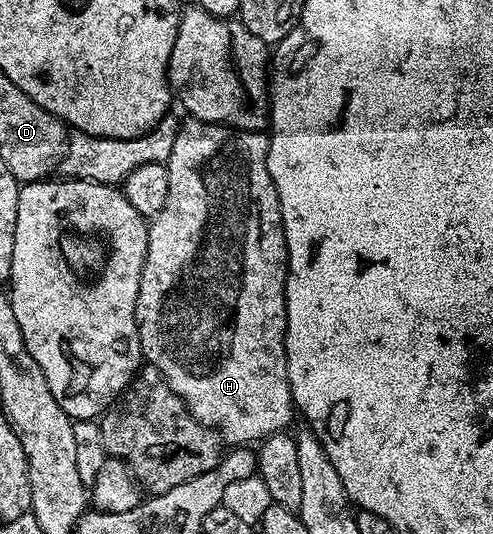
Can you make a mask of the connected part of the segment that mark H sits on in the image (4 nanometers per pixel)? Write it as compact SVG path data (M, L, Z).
M188 118L180 122L177 141L173 141L173 153L167 158L169 173L169 197L165 205L147 224L147 252L141 285L137 293L135 320L139 326L139 340L143 358L156 371L163 374L163 380L181 397L189 413L202 427L212 427L218 431L227 445L251 445L267 436L288 430L291 418L296 418L295 397L291 393L291 383L287 380L287 350L285 349L285 329L287 328L287 306L285 305L285 285L287 284L287 246L283 236L281 221L281 201L269 177L267 168L268 136L261 131L239 131L224 123L206 123L200 119Z

